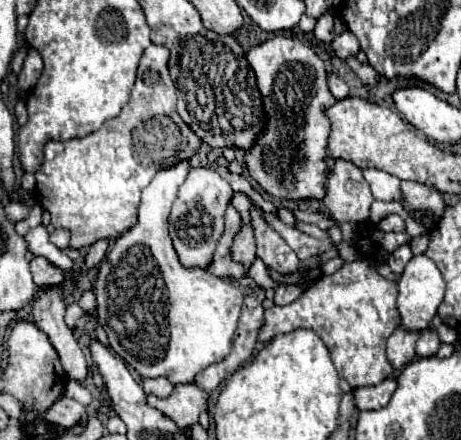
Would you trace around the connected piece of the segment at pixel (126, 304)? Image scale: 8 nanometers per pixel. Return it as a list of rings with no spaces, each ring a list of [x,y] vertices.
[[[181,160],[171,168],[159,170],[151,184],[141,192],[139,222],[123,232],[107,258],[101,262],[95,282],[97,312],[103,330],[107,332],[111,348],[143,378],[167,378],[173,386],[193,384],[195,376],[211,364],[225,360],[233,348],[237,318],[243,304],[243,292],[233,286],[231,278],[219,278],[203,268],[183,268],[167,230],[167,216],[179,186],[191,170],[189,160]]]

